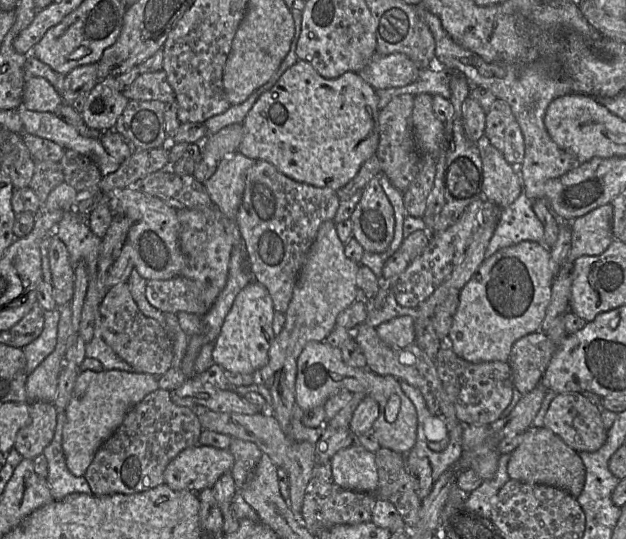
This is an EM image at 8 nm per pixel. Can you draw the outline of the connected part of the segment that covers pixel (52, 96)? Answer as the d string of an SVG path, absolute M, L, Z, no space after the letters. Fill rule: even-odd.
M28 77L24 83L22 105L29 111L55 113L62 98L42 77Z

